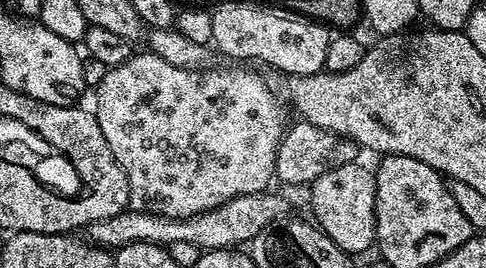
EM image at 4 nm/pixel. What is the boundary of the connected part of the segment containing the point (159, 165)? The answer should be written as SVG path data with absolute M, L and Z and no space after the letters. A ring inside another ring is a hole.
M151 51L133 52L132 58L118 67L109 69L106 79L95 86L96 106L94 112L98 119L98 126L102 127L102 134L110 145L114 158L121 165L129 180L129 206L137 213L153 213L163 217L193 217L199 213L205 213L211 209L222 207L230 203L230 199L238 199L246 195L263 193L273 184L276 175L276 156L280 150L280 144L284 139L286 124L284 125L284 113L280 110L281 98L272 94L272 89L256 73L251 73L251 68L236 67L240 69L220 69L221 67L205 67L202 69L183 69L174 67L174 63L166 63L158 55Z

